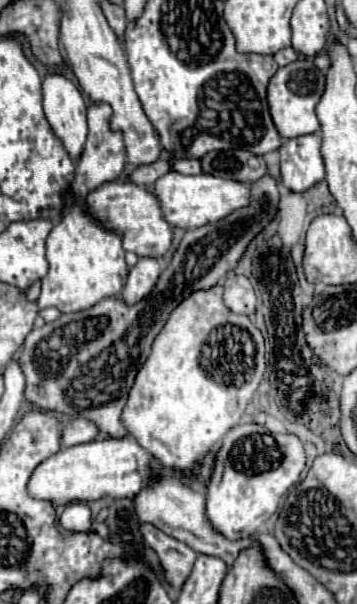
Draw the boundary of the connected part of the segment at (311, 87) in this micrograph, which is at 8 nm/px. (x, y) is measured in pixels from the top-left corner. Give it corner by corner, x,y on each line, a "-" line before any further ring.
308,57
298,59
286,67
280,67
276,75
270,79
270,85
268,85
270,115
274,119
278,133
284,139
292,139
296,135
306,135
306,133
316,133
320,129
320,121
316,117
314,107
324,93
324,81
326,81
326,75

